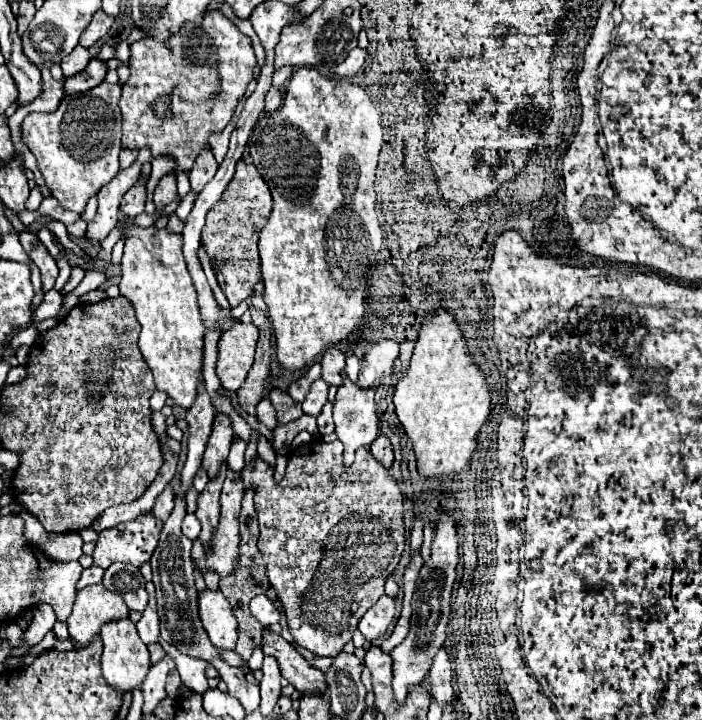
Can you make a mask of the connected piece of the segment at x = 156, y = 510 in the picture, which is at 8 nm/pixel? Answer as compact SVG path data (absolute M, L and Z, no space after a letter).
M166 487L166 489L156 497L156 503L154 503L154 507L152 507L152 513L154 513L156 519L166 521L172 509L174 509L174 489L172 489L172 487Z

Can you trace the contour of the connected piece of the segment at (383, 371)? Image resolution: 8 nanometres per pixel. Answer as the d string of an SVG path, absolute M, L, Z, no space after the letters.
M380 339L370 345L368 353L362 359L358 385L360 387L376 387L382 377L392 373L394 361L398 357L398 343L390 339Z

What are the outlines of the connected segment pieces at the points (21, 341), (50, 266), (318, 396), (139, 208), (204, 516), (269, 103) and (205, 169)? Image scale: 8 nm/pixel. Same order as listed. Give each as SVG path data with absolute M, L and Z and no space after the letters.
M34 325L29 328L19 332L14 336L11 341L11 349L15 353L16 349L20 347L20 345L28 345L32 347L34 343L36 343L36 339L38 339L39 332L37 331Z
M24 231L20 235L20 243L24 247L24 251L30 255L30 259L36 263L36 267L40 269L42 275L42 291L50 291L54 287L54 281L58 277L58 267L56 261L50 257L50 253L46 251L46 247L40 243L40 239L28 231Z
M316 379L312 385L310 385L310 391L302 403L302 409L306 415L312 415L312 417L318 417L320 415L320 409L324 407L324 403L328 401L328 383L324 379Z
M140 173L138 181L128 189L128 193L124 195L122 199L122 205L120 205L120 213L122 215L140 215L144 211L144 203L146 203L146 181L148 177L144 177Z
M222 463L218 475L212 481L208 481L208 485L204 487L204 491L198 497L196 517L202 523L202 533L198 537L198 539L202 539L202 543L208 543L210 541L210 535L214 535L214 531L216 531L218 511L220 511L220 501L218 499L220 499L222 483L226 479L226 471L228 471L228 465Z
M270 87L268 95L266 95L266 111L274 111L282 105L282 93L278 87Z
M204 149L204 151L198 155L198 159L196 159L196 163L194 163L192 171L190 171L192 191L194 191L196 195L198 195L198 193L202 191L202 187L214 177L216 169L218 169L218 163L216 163L216 159L214 159L212 149Z

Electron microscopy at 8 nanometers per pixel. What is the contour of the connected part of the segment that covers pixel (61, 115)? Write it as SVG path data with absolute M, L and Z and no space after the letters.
M102 81L98 87L78 93L78 95L66 95L60 103L60 107L54 113L30 113L24 123L22 123L22 135L28 145L28 149L34 153L38 161L38 169L42 171L46 185L58 203L74 213L82 213L88 199L96 195L114 175L118 175L118 153L122 149L120 145L120 125L122 125L122 115L120 115L119 99L121 97L121 86L110 85Z

